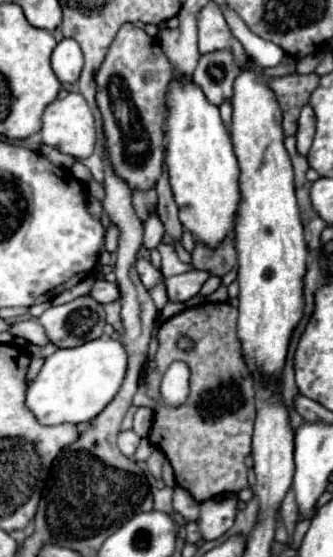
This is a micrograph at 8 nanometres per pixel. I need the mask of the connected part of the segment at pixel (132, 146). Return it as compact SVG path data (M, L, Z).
M124 24L114 38L104 64L96 74L96 102L102 112L104 120L104 134L106 134L106 148L112 160L112 166L118 176L122 176L130 188L150 188L162 174L164 162L164 96L172 76L172 64L168 62L166 54L160 48L158 38L148 36L142 28L134 24Z

